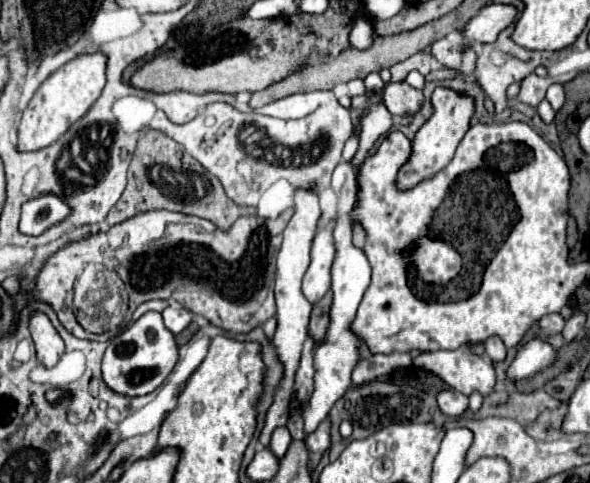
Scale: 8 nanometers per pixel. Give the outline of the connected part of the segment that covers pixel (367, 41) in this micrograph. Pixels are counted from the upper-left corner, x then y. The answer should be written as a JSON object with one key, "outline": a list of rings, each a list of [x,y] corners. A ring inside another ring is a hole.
{"outline":[[[365,17],[357,19],[357,23],[349,35],[349,41],[355,49],[361,49],[361,51],[365,51],[373,45],[373,27],[371,27],[369,19],[365,19]]]}

